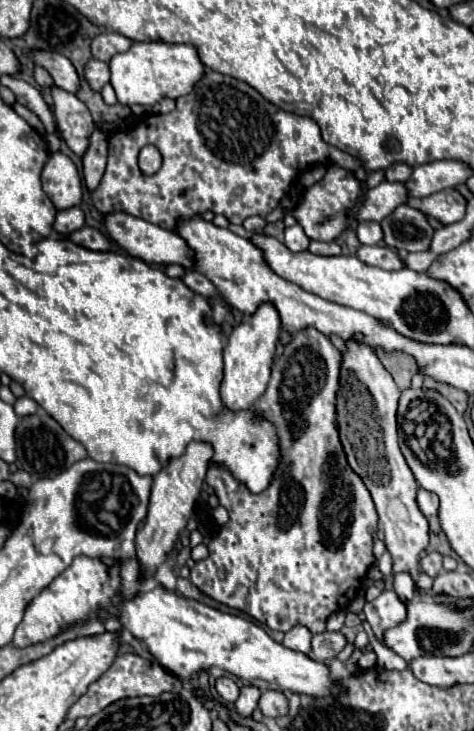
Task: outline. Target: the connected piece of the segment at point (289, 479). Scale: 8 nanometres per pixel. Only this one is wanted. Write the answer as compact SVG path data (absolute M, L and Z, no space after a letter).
M305 328L297 334L293 334L293 340L285 346L285 352L279 358L275 358L267 390L257 402L257 410L267 420L271 420L275 424L277 434L279 434L279 446L281 446L281 462L279 462L279 468L277 468L269 488L261 494L251 494L243 484L239 484L227 470L223 470L219 466L211 466L207 470L207 476L205 476L205 482L209 486L213 486L213 490L219 498L219 504L229 512L229 522L223 524L219 534L209 542L209 558L195 562L195 566L191 568L191 582L203 594L213 598L215 602L221 602L221 604L227 604L229 608L241 610L241 612L249 614L251 618L255 618L257 622L269 626L271 630L287 632L293 626L301 624L301 626L309 628L313 634L325 632L325 620L329 618L329 614L349 606L349 602L355 598L355 594L361 586L363 576L375 564L375 558L373 558L371 550L373 550L373 534L377 532L377 512L375 512L369 490L365 488L361 478L349 468L349 464L345 460L345 452L343 452L343 446L339 442L339 432L337 432L337 424L335 424L335 396L337 396L337 388L339 388L339 364L341 364L341 352L331 344L331 340L325 334L317 332L315 328Z

